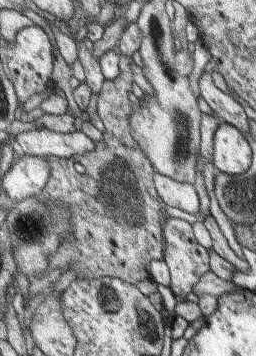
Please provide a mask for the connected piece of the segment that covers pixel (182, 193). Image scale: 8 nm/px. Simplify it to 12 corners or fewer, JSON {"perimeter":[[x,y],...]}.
{"perimeter":[[161,173],[154,176],[159,197],[189,214],[200,211],[194,184]]}

